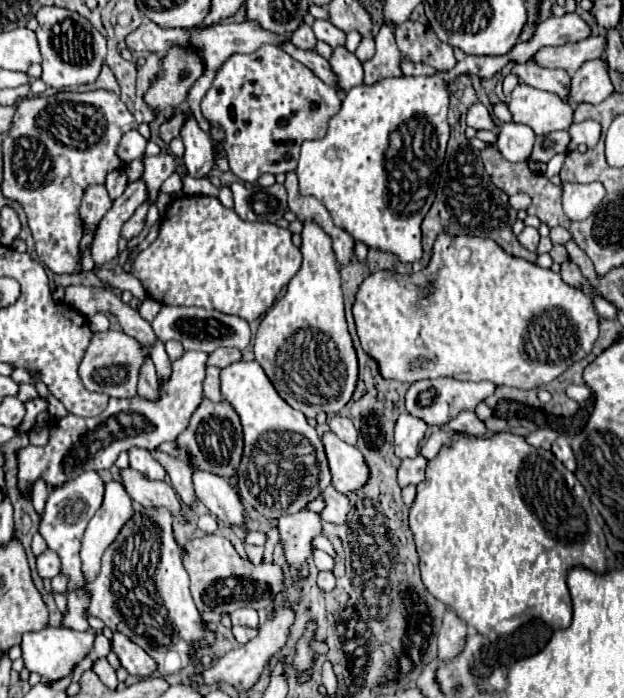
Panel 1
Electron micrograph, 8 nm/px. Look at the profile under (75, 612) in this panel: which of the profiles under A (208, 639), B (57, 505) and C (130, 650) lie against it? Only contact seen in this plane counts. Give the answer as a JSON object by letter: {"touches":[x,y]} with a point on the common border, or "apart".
{"A":{"touches":[87,604]},"B":{"touches":[75,588]},"C":"apart"}

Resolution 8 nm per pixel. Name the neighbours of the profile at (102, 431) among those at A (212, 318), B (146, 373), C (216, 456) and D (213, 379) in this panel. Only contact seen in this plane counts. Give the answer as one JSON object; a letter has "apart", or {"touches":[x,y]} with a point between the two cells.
{"A":{"touches":[198,350]},"B":{"touches":[150,399]},"C":{"touches":[190,417]},"D":{"touches":[203,382]}}

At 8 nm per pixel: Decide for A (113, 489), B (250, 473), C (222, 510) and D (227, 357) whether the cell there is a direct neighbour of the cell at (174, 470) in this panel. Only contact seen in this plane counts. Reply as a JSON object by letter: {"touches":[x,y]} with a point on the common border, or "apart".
{"A":"apart","B":"apart","C":{"touches":[191,482]},"D":"apart"}

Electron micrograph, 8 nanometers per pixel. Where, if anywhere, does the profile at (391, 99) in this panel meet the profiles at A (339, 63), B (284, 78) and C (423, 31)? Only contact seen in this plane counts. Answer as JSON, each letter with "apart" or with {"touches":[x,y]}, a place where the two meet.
{"A":{"touches":[353,87]},"B":{"touches":[320,137]},"C":{"touches":[449,70]}}

